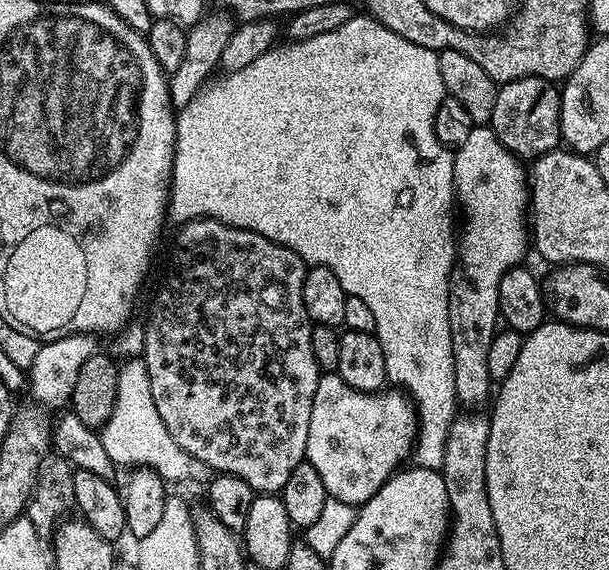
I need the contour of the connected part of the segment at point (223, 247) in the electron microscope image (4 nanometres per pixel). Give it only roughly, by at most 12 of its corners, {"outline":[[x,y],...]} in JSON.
{"outline":[[187,220],[142,358],[192,459],[279,493],[321,377],[298,253]]}

